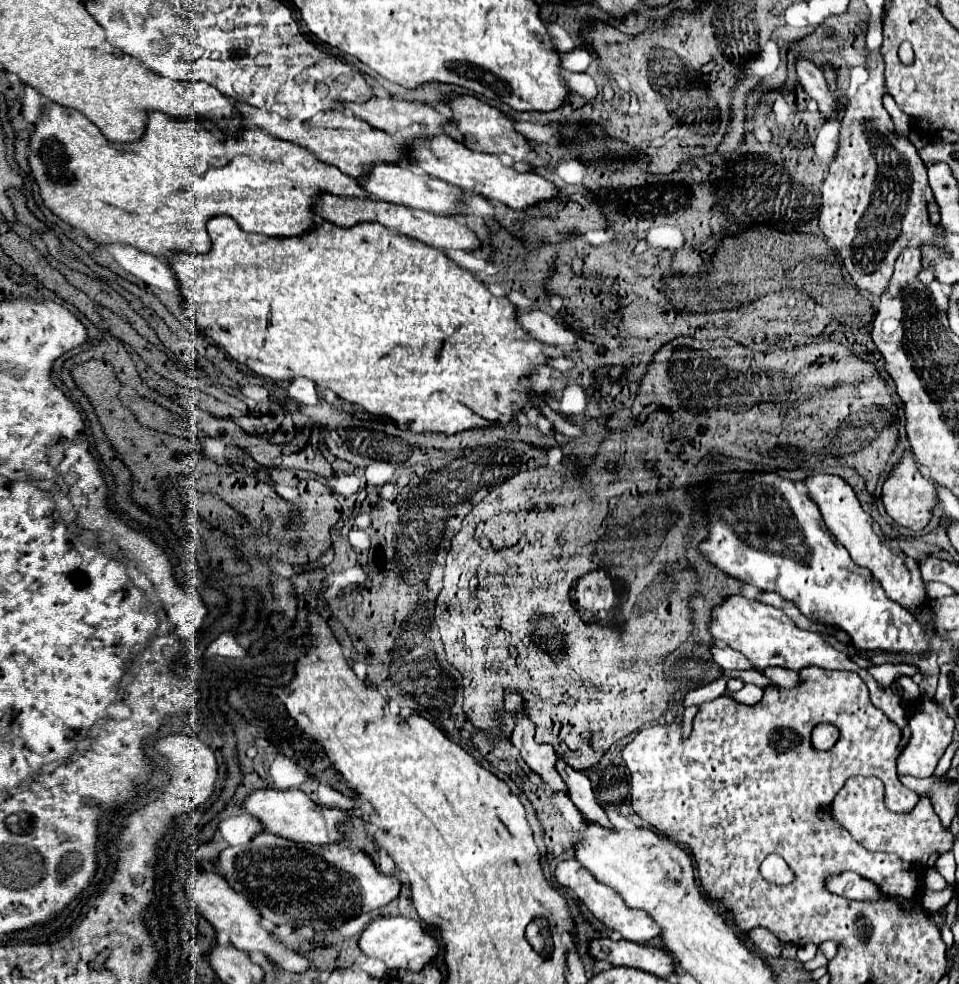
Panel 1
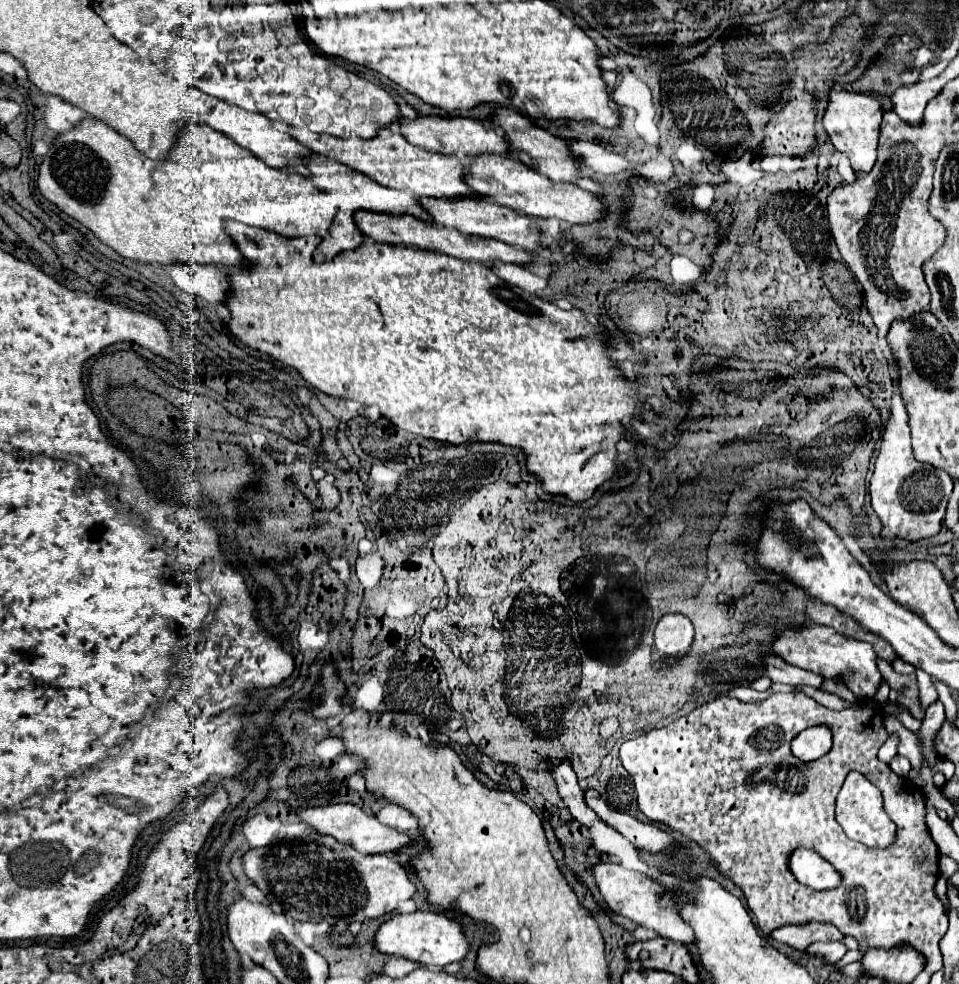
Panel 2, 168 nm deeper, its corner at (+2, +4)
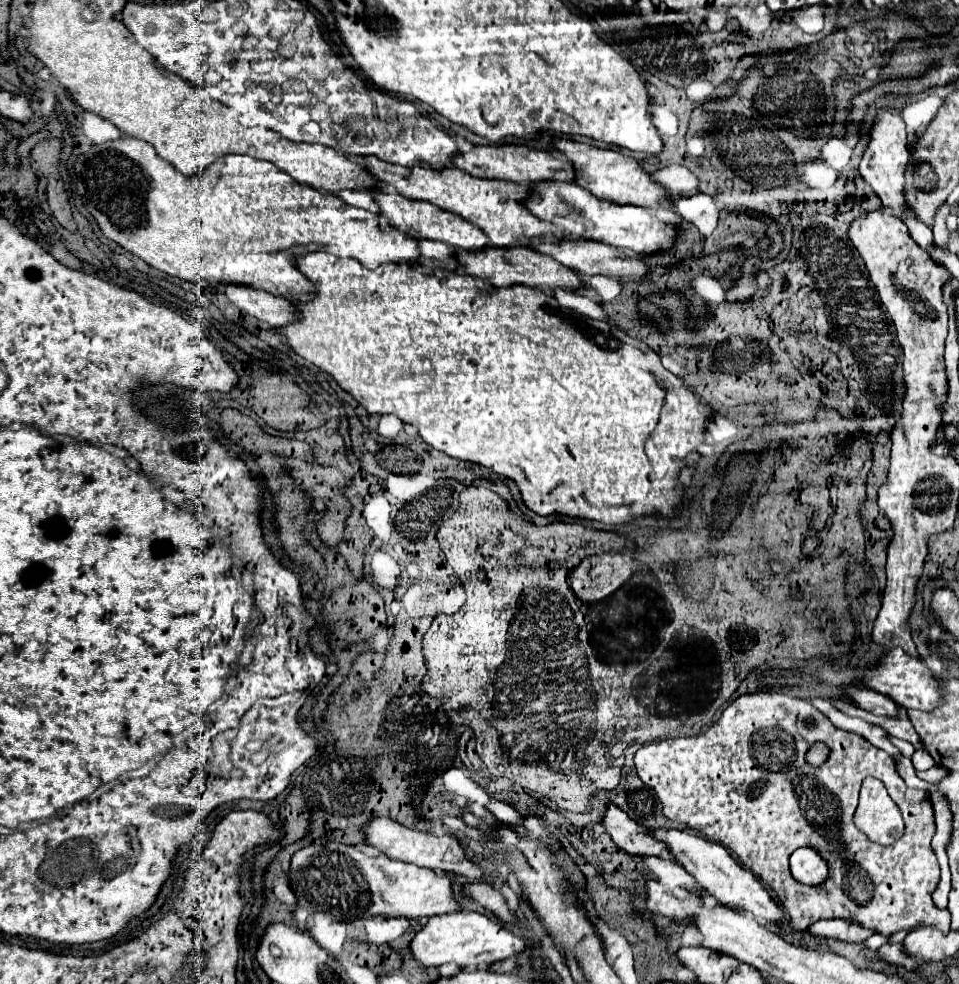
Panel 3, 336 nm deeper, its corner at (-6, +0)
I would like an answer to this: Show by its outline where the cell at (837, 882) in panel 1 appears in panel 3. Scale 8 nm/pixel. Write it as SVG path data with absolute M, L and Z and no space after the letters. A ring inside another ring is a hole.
M799 847L791 855L791 873L805 885L821 885L829 879L827 861L821 859L821 855L811 847Z

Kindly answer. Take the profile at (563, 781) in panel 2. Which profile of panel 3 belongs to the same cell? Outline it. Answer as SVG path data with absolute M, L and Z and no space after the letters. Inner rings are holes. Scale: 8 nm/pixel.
M607 803L601 823L611 835L613 843L623 851L631 855L657 855L663 859L673 859L673 855L667 851L667 845L651 839L645 827L637 825L627 813L623 813L613 803Z

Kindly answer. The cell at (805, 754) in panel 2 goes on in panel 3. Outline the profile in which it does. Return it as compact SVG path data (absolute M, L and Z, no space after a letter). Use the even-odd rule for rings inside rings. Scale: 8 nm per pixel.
M815 743L809 751L807 751L807 763L813 765L813 767L821 767L821 763L825 763L827 759L827 753L829 747L825 743Z

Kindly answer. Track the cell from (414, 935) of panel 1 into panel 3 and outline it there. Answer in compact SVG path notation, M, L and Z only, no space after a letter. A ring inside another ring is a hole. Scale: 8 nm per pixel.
M455 911L429 917L411 939L409 951L413 959L425 967L437 967L441 963L457 963L459 967L485 967L523 951L525 945L525 939L513 935L499 921L493 921L475 911Z

